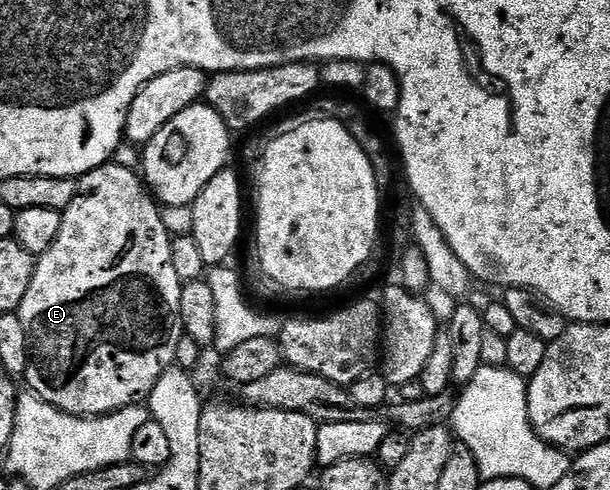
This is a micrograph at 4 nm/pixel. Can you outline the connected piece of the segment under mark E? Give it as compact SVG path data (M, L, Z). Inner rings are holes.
M106 164L81 175L77 182L75 200L71 200L71 204L61 215L59 236L55 236L55 244L51 244L51 248L47 248L47 252L36 259L37 267L31 276L31 288L27 288L27 296L23 296L19 313L23 320L23 332L27 332L29 341L29 367L24 381L29 382L28 389L32 393L38 394L44 402L50 402L64 414L96 418L99 414L110 414L122 410L124 406L140 403L155 388L163 372L176 363L179 340L185 337L183 316L179 316L179 296L183 283L179 280L179 272L175 272L175 264L171 260L173 238L163 224L162 207L147 189L142 175L135 171L136 169L128 166Z

